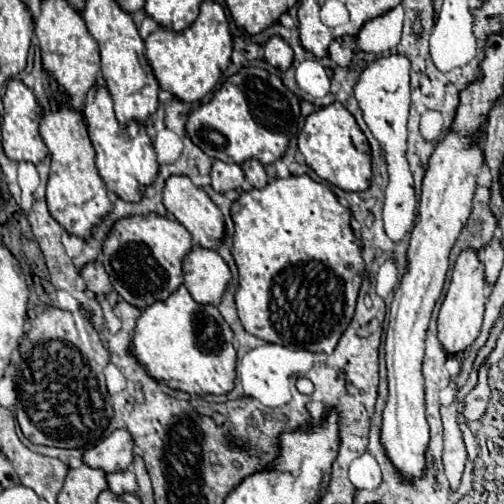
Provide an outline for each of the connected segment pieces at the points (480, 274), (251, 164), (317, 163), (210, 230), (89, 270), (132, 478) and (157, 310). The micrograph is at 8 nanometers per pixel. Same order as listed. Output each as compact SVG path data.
M464 249L456 259L448 291L438 313L438 335L440 335L444 351L460 353L462 349L474 343L482 327L486 299L488 299L488 281L484 275L484 263L480 261L478 251Z
M248 159L242 163L242 171L252 187L264 187L268 183L268 175L264 171L264 165L258 159Z
M340 103L320 107L306 117L306 125L298 135L298 151L318 177L344 191L364 191L370 183L370 145L356 119Z
M170 175L166 179L164 185L164 207L166 211L176 217L192 235L192 239L196 241L196 245L204 247L204 249L216 249L222 241L224 235L224 219L220 209L212 203L212 199L208 197L208 193L202 187L196 187L190 177L186 175Z
M92 261L92 263L84 265L80 275L84 277L86 287L96 295L108 295L108 291L112 289L112 283L110 283L110 279L108 279L100 261Z
M126 469L126 471L108 473L108 487L110 487L110 491L114 491L116 495L122 495L124 491L136 493L138 485L136 485L136 475L134 475L134 471Z
M180 285L166 301L156 301L140 313L134 329L134 355L152 379L170 389L190 395L224 395L232 391L236 379L232 339L232 329L218 307L194 301L188 289Z

